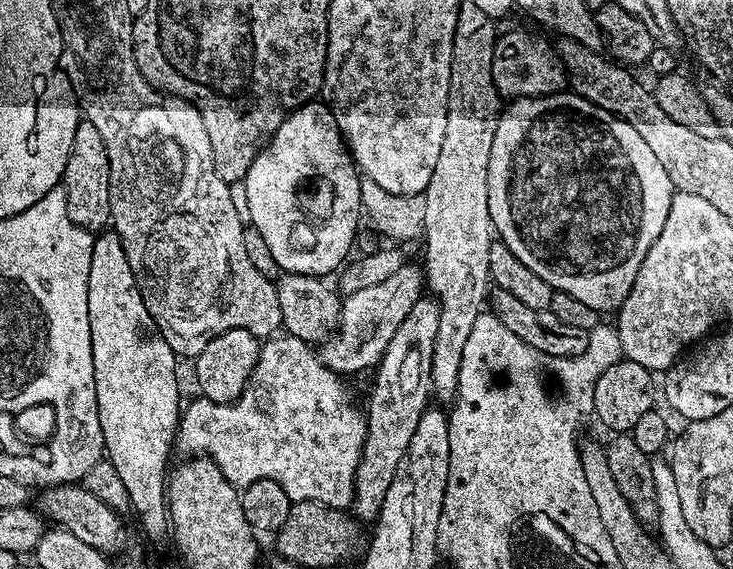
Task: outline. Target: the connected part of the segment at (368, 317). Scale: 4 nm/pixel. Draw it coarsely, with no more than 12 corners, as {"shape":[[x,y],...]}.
{"shape":[[421,269],[343,297],[318,348],[337,374],[375,369],[422,299]]}

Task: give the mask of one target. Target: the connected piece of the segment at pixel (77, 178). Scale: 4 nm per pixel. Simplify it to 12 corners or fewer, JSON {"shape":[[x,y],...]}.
{"shape":[[81,119],[62,187],[93,234],[112,219],[106,142]]}

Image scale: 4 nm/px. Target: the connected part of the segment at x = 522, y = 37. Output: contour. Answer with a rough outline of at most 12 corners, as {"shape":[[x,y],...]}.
{"shape":[[532,32],[497,35],[504,98],[551,96],[566,84],[560,53]]}

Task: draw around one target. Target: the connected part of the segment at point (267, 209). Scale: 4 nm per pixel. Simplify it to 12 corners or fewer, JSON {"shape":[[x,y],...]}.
{"shape":[[327,104],[288,113],[243,178],[281,273],[353,251],[361,179]]}

